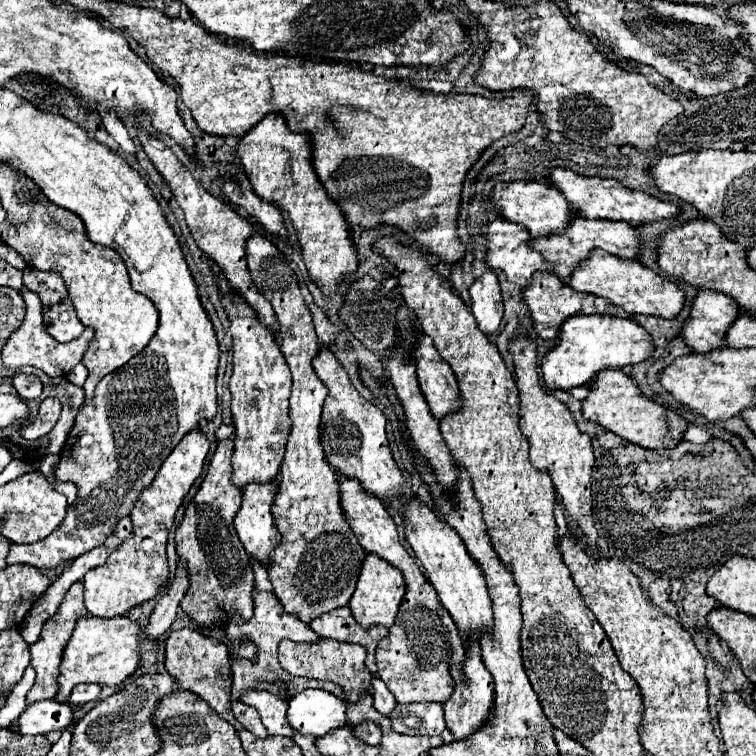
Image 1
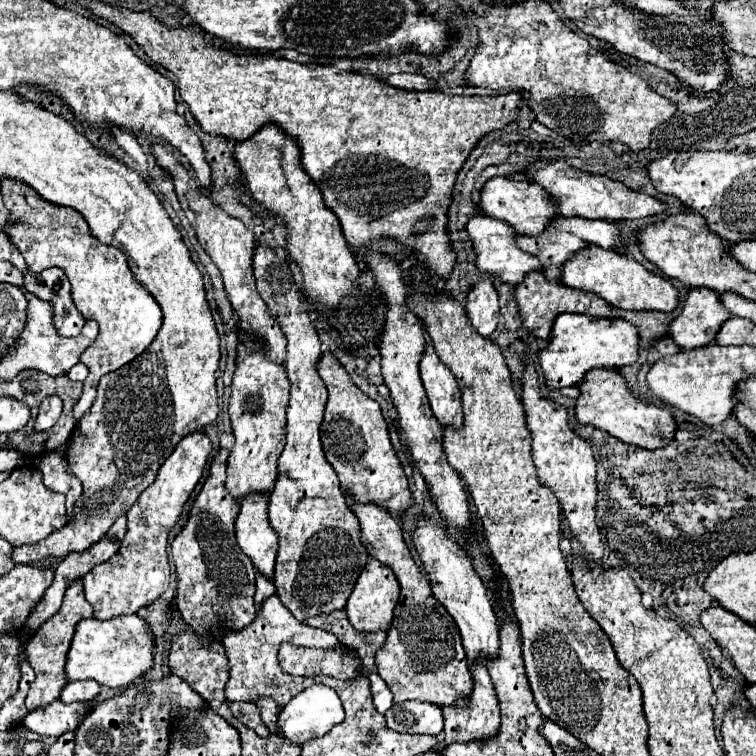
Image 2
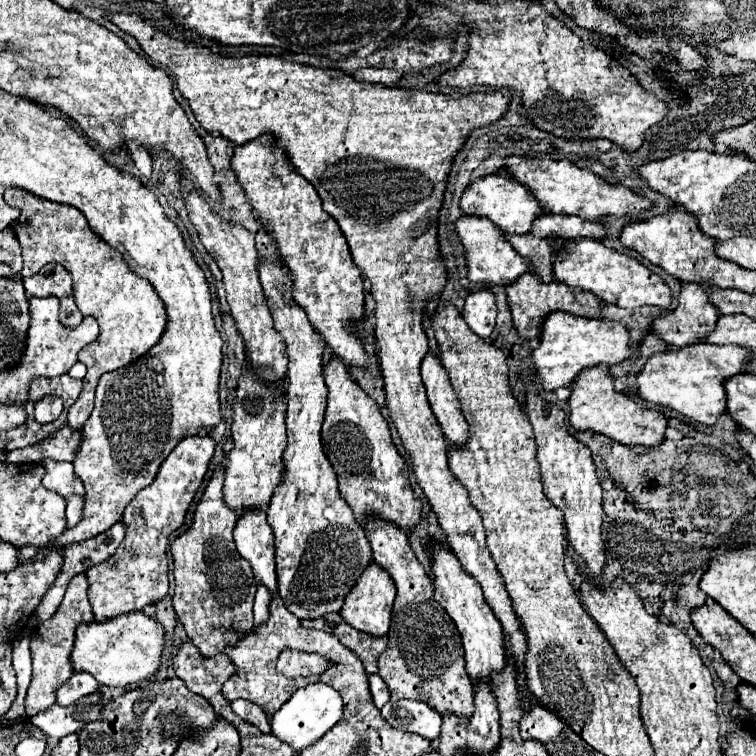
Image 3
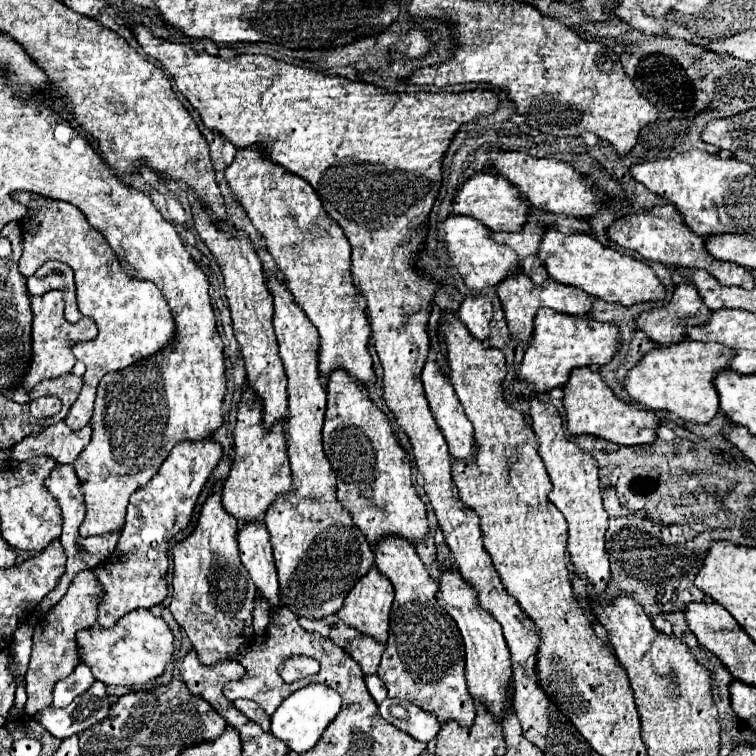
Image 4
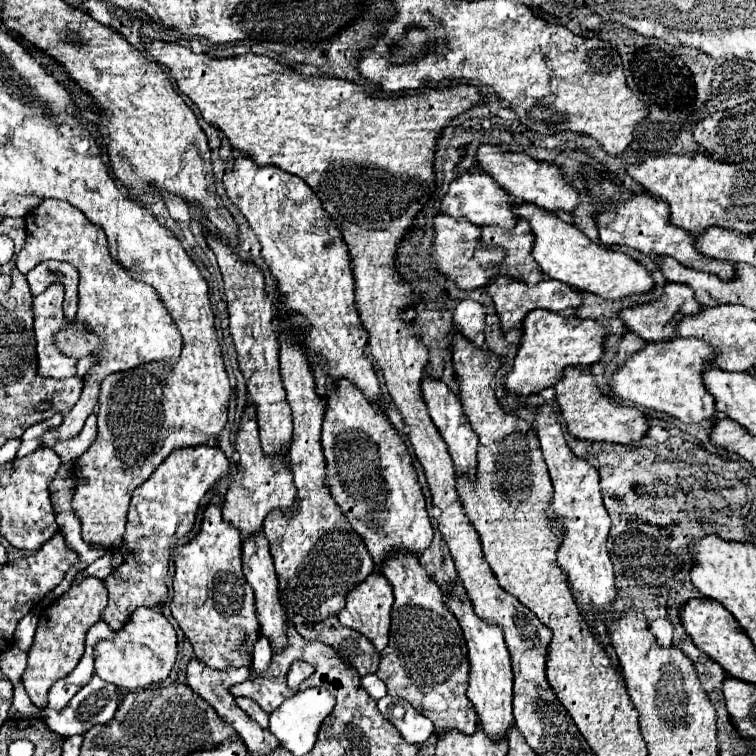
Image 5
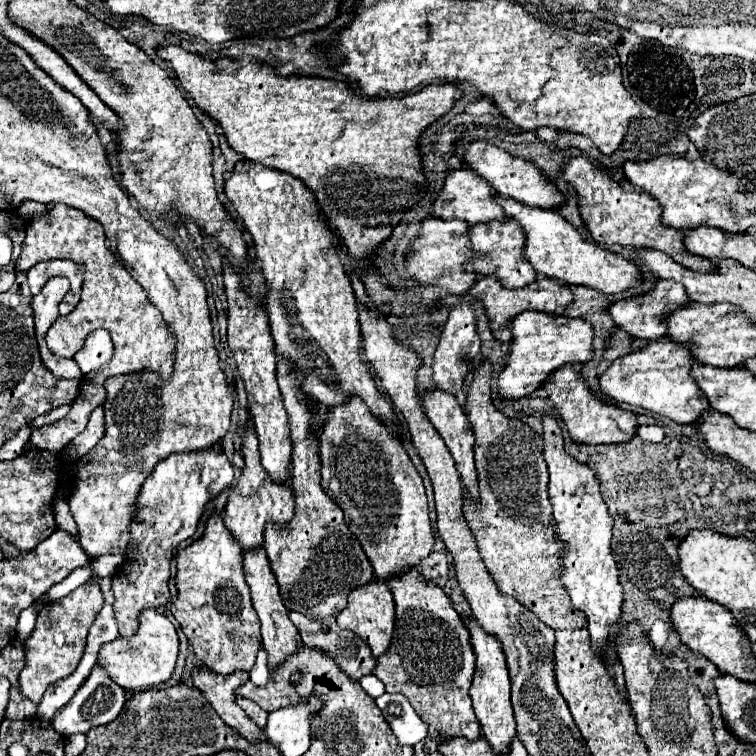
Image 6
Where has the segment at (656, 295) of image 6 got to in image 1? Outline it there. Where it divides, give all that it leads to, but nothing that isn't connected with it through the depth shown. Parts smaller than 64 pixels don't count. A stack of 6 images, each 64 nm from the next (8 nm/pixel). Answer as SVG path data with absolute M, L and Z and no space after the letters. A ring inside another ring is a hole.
M700 290L692 300L690 316L682 322L678 336L694 352L708 352L722 346L724 332L736 320L736 314L738 306L728 294Z

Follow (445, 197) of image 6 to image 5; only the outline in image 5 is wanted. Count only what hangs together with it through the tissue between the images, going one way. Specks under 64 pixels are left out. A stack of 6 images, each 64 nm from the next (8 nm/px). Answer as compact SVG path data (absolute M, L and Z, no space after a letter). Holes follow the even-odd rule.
M466 172L460 174L458 178L454 178L448 186L446 196L442 198L442 214L452 216L452 218L466 218L478 226L484 224L494 224L494 226L502 226L502 228L512 228L512 224L516 224L516 216L512 216L512 212L508 212L508 200L512 200L494 180L490 180L488 174L484 172Z

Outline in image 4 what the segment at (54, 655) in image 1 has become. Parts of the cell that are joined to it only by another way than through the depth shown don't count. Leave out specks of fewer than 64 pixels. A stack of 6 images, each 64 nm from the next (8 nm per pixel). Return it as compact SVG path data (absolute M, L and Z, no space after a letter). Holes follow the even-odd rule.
M92 570L80 572L66 596L50 608L48 614L42 616L40 620L40 630L34 632L34 646L32 646L32 656L26 672L26 692L28 692L28 704L26 704L26 714L34 716L36 712L48 708L52 704L52 688L58 680L64 680L80 662L80 648L76 642L76 634L84 628L92 628L96 618L98 618L98 606L104 596L104 588L100 580L92 574Z

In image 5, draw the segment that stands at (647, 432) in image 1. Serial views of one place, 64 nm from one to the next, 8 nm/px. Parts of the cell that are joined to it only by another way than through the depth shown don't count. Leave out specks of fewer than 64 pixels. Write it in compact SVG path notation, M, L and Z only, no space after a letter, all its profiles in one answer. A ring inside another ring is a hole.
M568 366L564 370L564 376L554 386L554 390L556 390L556 402L568 424L568 432L574 438L590 440L590 442L632 444L638 442L648 430L646 416L636 408L624 408L620 404L612 404L610 398L598 390L598 384L594 382L588 370Z

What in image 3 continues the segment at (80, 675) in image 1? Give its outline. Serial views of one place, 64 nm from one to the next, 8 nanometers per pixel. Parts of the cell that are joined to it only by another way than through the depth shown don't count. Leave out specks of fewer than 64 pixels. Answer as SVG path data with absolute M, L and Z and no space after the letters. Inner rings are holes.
M130 612L116 616L104 624L80 624L76 628L76 642L72 650L72 666L76 672L90 672L98 684L104 686L132 686L154 676L162 662L166 642L164 626L144 612Z

